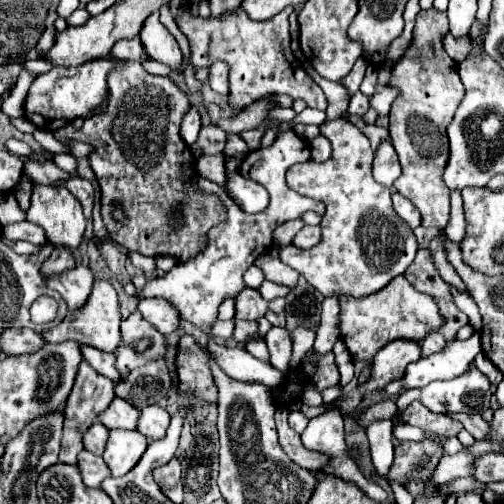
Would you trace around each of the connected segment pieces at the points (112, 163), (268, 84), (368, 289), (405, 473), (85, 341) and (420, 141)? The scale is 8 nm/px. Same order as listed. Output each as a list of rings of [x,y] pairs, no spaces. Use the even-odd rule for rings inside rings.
[[[114,59],[114,69],[108,73],[108,87],[110,103],[104,115],[86,119],[82,129],[74,129],[68,123],[56,129],[54,137],[62,143],[84,141],[94,145],[90,167],[102,191],[102,219],[116,243],[148,257],[176,255],[180,261],[190,259],[202,249],[206,229],[226,220],[226,209],[217,197],[196,199],[196,193],[186,185],[188,149],[180,137],[180,125],[190,107],[188,97],[168,77],[148,75],[138,61],[128,59]],[[174,201],[182,203],[186,219],[180,231],[168,229],[166,211]],[[112,207],[122,207],[126,219],[116,221]]]
[[[186,7],[178,9],[176,23],[180,31],[190,39],[190,51],[192,57],[183,59],[182,72],[188,63],[195,69],[209,66],[208,59],[224,61],[230,69],[230,93],[228,93],[228,105],[232,111],[242,111],[244,107],[252,105],[254,101],[266,97],[284,93],[292,99],[301,99],[308,103],[312,109],[326,109],[326,97],[320,85],[316,85],[304,69],[300,69],[300,63],[292,55],[290,49],[290,29],[288,29],[288,15],[292,13],[292,7],[286,7],[282,13],[274,15],[274,19],[268,21],[252,21],[244,9],[236,9],[234,13],[226,13],[220,19],[202,19],[194,17]]]
[[[346,119],[320,125],[320,133],[332,143],[332,157],[324,163],[304,161],[292,165],[286,171],[286,183],[296,193],[326,205],[326,215],[322,215],[320,223],[322,239],[308,251],[288,245],[280,251],[280,259],[304,275],[322,295],[372,295],[408,269],[418,251],[416,237],[392,213],[390,189],[376,183],[370,173],[374,151],[368,137]]]
[[[402,441],[402,445],[394,449],[394,463],[386,475],[386,481],[400,485],[428,483],[442,455],[444,449],[438,441]]]
[[[96,281],[90,301],[84,305],[84,309],[76,313],[68,313],[62,321],[62,325],[56,325],[48,331],[42,331],[42,339],[46,343],[62,343],[68,339],[74,339],[82,345],[96,347],[106,353],[116,353],[116,349],[122,343],[122,333],[120,333],[120,309],[118,309],[118,295],[114,287],[108,281]]]
[[[434,7],[428,11],[420,11],[416,17],[412,45],[406,51],[406,55],[392,67],[392,79],[390,79],[390,85],[400,89],[400,95],[396,97],[390,109],[390,129],[388,129],[392,145],[402,165],[402,175],[400,179],[394,181],[394,187],[400,195],[408,197],[418,207],[418,211],[422,213],[422,225],[434,227],[434,229],[444,229],[450,219],[450,189],[444,185],[444,179],[442,179],[444,163],[448,163],[448,157],[450,157],[446,125],[454,119],[454,113],[464,95],[464,85],[458,77],[456,63],[446,55],[442,47],[442,39],[446,33],[448,33],[446,13],[438,13]]]

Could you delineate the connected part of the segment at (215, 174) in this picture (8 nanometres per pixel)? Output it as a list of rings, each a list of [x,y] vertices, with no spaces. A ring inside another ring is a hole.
[[[216,153],[216,155],[202,155],[198,161],[196,161],[196,171],[198,175],[214,181],[216,185],[220,185],[228,195],[228,177],[226,173],[226,167],[224,167],[224,153]]]

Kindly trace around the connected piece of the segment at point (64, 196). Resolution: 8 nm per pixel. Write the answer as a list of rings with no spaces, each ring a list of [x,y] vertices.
[[[34,187],[32,191],[32,203],[30,209],[26,211],[26,221],[36,223],[44,229],[46,241],[52,243],[54,247],[66,247],[66,249],[78,249],[84,231],[86,231],[86,219],[82,215],[82,205],[66,187]]]

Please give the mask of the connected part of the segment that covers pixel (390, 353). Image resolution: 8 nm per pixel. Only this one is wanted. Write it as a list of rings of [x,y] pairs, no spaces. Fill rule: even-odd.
[[[396,339],[396,341],[390,341],[374,357],[374,369],[372,369],[370,379],[366,383],[358,385],[340,403],[340,411],[342,413],[354,413],[356,411],[356,405],[358,405],[358,401],[360,401],[360,397],[364,393],[374,393],[376,389],[382,389],[382,385],[386,385],[394,377],[402,377],[406,365],[412,363],[412,361],[418,361],[420,355],[422,355],[422,347],[420,347],[418,341],[412,341],[412,339]]]

